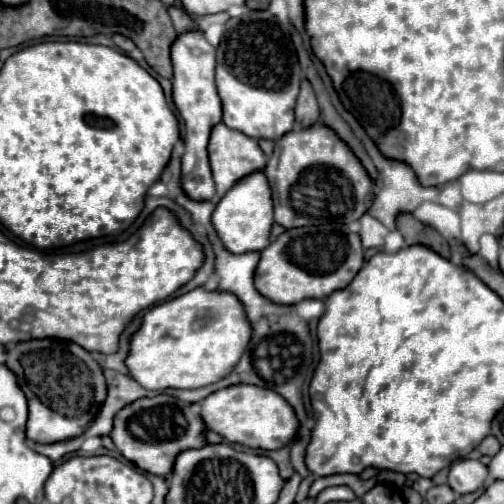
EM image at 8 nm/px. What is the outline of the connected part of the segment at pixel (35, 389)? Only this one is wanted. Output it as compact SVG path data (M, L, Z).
M34 339L8 349L6 365L16 373L28 397L28 439L58 443L82 435L96 419L106 399L106 379L92 355L76 343L58 339Z

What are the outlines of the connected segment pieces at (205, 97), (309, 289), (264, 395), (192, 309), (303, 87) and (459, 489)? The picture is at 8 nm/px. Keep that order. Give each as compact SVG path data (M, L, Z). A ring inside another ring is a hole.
M190 29L186 33L180 33L172 47L170 47L170 59L174 65L174 79L172 79L172 99L180 113L180 117L186 123L186 145L182 155L182 183L184 191L192 195L196 201L212 199L216 193L212 171L208 163L208 139L210 131L216 123L222 121L222 103L214 85L214 69L216 69L216 49L206 41L204 33L200 29Z
M334 225L330 231L318 227L298 227L284 231L274 239L260 257L256 269L256 289L274 303L294 305L308 297L328 297L332 291L346 287L364 265L364 249L358 233L346 225Z
M232 385L208 395L202 401L202 419L210 431L220 433L228 441L264 451L276 451L290 445L300 429L292 405L276 391L256 385Z
M196 287L180 297L168 299L156 307L152 307L144 319L138 333L130 339L130 357L126 365L130 375L150 391L156 389L194 389L204 387L210 383L218 383L224 379L240 361L242 353L246 351L248 341L252 339L252 327L246 317L244 305L234 293L228 291L208 291L204 287Z
M302 79L300 83L300 95L296 101L296 123L300 127L308 127L312 123L318 121L318 103L316 103L316 95L312 85Z
M460 459L452 463L450 475L448 475L448 485L458 493L474 493L478 491L488 477L488 467L482 465L476 459Z

